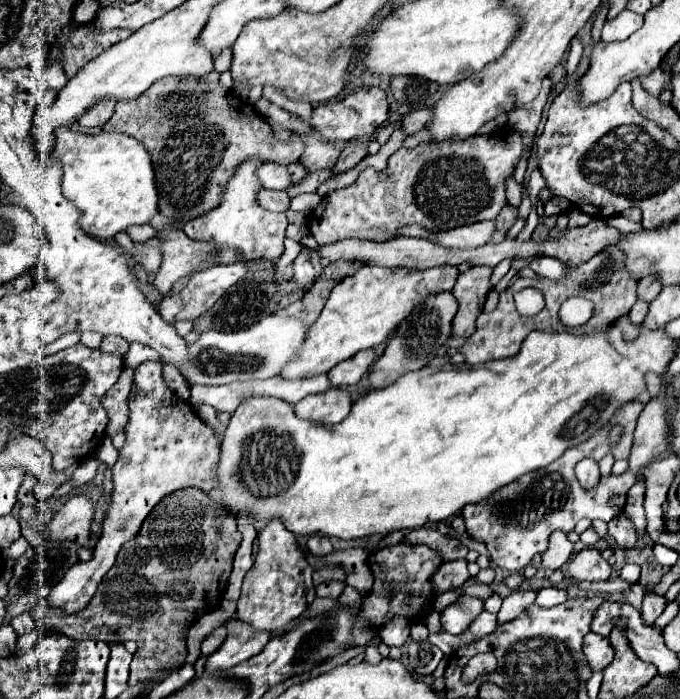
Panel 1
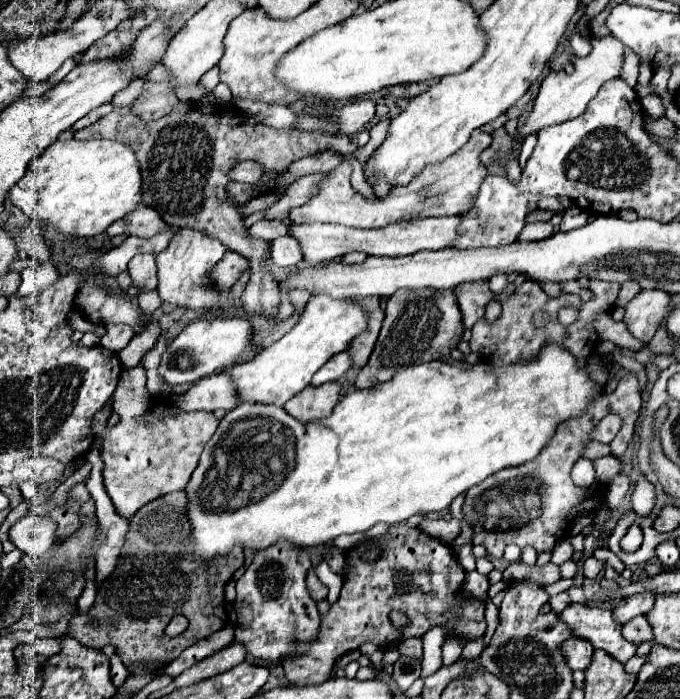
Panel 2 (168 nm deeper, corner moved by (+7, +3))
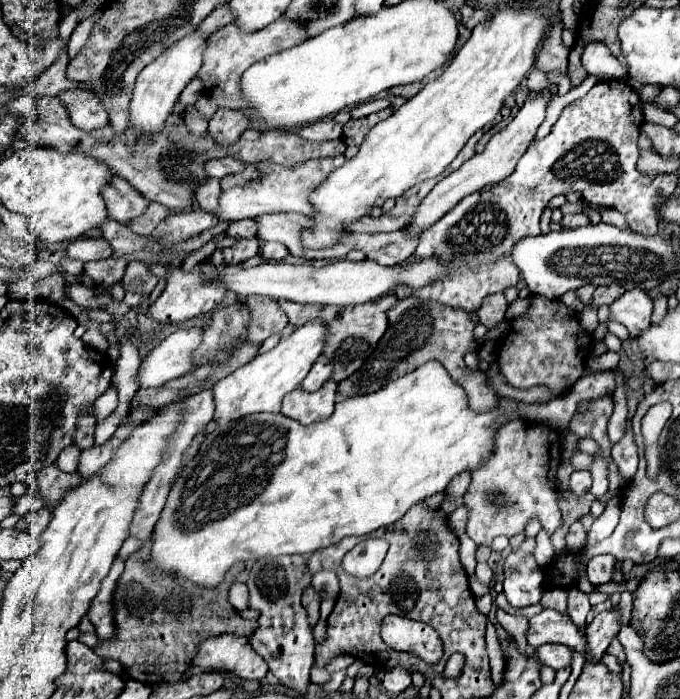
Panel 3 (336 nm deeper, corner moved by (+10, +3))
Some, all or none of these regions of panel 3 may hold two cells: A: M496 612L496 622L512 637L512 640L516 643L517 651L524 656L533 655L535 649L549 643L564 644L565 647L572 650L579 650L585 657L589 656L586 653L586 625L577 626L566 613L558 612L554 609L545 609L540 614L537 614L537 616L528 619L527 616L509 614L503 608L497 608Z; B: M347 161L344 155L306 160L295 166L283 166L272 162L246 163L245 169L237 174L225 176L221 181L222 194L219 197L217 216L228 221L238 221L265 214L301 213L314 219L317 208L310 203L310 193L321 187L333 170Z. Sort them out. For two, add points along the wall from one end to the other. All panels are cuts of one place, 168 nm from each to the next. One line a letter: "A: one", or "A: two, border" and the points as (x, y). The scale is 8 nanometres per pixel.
A: two, border (528, 619), (525, 640), (534, 649)
B: one

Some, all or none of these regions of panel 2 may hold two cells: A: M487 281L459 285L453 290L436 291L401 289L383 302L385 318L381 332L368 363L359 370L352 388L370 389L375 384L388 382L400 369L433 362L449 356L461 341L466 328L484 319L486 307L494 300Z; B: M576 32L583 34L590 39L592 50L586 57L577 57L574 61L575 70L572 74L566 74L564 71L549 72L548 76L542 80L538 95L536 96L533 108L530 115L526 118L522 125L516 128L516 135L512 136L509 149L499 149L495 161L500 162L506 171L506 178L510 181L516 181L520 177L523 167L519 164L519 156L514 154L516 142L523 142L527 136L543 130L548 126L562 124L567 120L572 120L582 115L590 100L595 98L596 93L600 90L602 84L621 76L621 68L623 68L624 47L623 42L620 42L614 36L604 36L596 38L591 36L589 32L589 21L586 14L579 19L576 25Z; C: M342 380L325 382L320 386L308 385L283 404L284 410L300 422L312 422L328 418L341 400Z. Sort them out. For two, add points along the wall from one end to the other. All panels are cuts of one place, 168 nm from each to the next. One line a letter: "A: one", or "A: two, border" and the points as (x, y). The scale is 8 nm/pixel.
A: two, border (452, 290), (459, 309), (465, 327)
B: one
C: one

